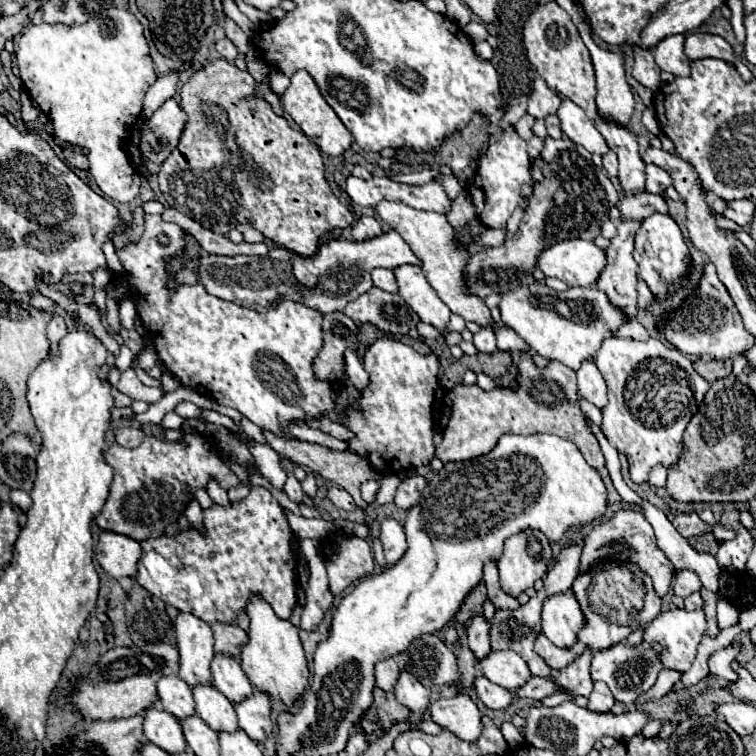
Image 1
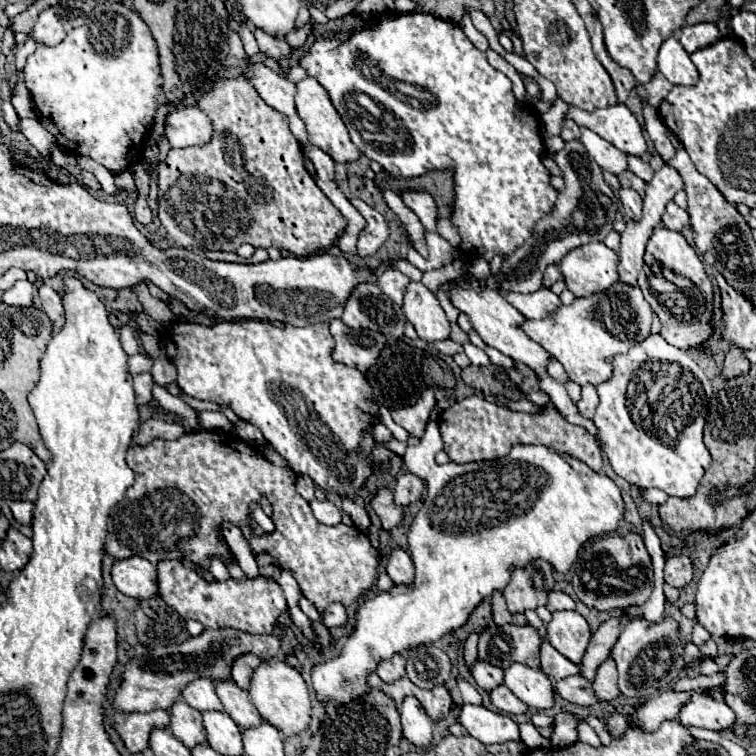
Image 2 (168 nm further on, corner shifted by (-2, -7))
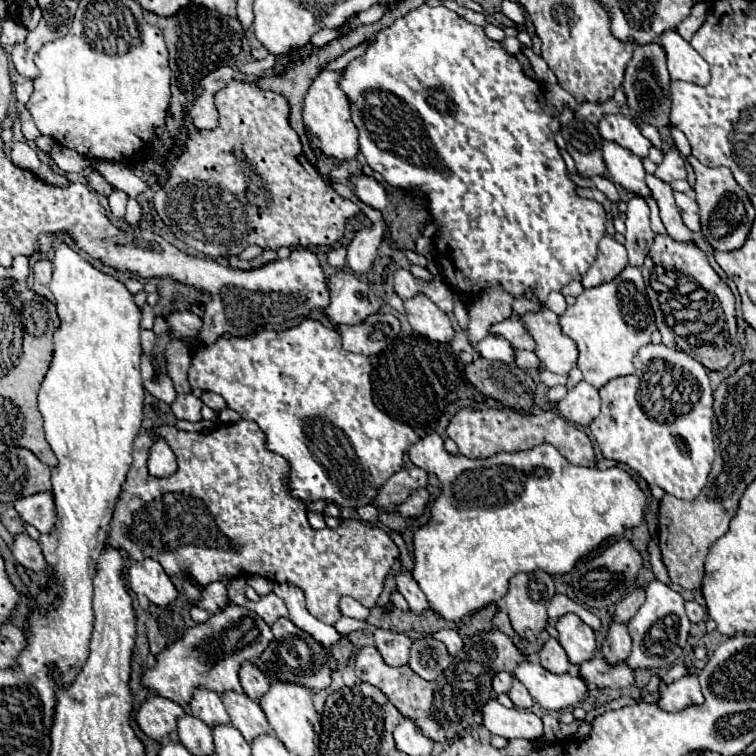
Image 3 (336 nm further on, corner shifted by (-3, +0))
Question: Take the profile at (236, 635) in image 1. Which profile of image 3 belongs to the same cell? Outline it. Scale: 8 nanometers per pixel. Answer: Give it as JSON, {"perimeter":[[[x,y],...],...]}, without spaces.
{"perimeter":[[[251,661],[241,665],[239,679],[245,689],[245,695],[251,697],[253,701],[259,701],[263,697],[263,693],[267,693],[267,689],[269,689],[269,677]]]}

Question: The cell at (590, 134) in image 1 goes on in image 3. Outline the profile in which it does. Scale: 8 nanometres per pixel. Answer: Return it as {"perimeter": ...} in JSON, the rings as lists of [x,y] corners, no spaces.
{"perimeter":[[[603,141],[603,159],[607,163],[611,181],[627,189],[629,193],[635,193],[639,197],[649,199],[651,191],[645,185],[645,169],[637,155],[633,155],[629,149],[623,149],[617,143]]]}

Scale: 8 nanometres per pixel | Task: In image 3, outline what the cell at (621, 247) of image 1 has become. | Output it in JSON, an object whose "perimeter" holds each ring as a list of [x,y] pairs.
{"perimeter":[[[673,147],[665,153],[665,159],[663,163],[657,167],[655,175],[667,183],[675,181],[675,179],[685,179],[687,177],[687,171],[685,171],[685,159],[681,157],[681,153]]]}

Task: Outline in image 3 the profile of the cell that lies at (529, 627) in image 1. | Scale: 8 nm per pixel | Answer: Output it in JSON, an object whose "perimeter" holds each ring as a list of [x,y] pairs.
{"perimeter":[[[493,629],[489,633],[477,633],[469,637],[465,647],[451,659],[451,665],[445,669],[445,673],[435,681],[421,679],[407,665],[403,667],[387,665],[375,647],[363,647],[357,653],[355,673],[361,681],[367,681],[381,689],[403,717],[415,721],[417,729],[421,729],[427,739],[445,743],[481,725],[483,721],[481,709],[491,699],[493,675],[499,671],[513,671],[515,665],[519,665],[523,659],[525,657],[519,653],[513,641],[499,629]]]}

